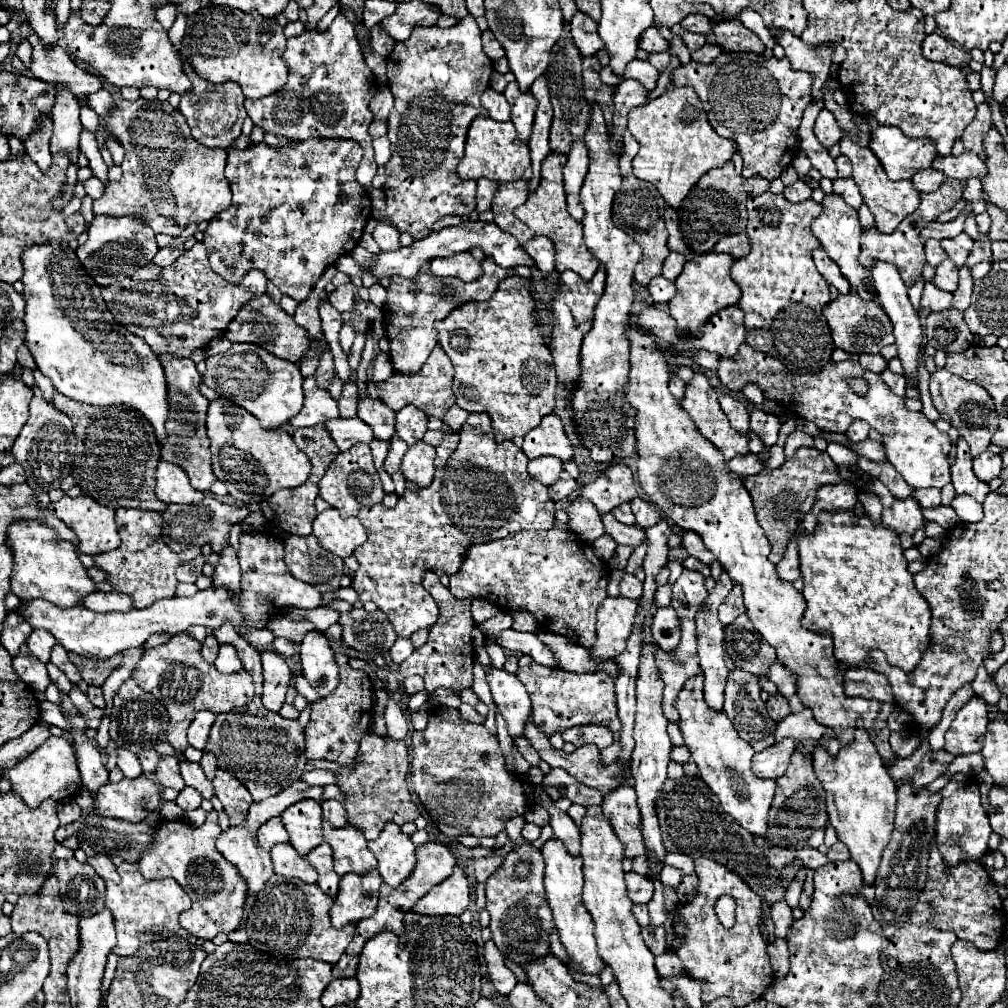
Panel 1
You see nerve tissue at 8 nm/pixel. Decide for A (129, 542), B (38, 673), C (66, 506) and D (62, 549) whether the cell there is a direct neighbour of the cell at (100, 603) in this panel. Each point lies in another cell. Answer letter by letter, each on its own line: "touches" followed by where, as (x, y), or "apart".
A: touches (128, 595)
B: apart
C: apart
D: touches (88, 596)

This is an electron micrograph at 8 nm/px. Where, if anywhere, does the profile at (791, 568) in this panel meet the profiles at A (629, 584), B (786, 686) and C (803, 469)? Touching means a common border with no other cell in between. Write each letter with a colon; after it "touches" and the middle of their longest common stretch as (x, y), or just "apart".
A: apart
B: apart
C: touches (786, 546)

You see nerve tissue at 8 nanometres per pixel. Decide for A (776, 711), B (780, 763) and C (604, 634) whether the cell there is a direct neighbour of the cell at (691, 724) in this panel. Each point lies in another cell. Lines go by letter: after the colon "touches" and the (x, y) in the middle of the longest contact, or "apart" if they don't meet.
A: apart
B: touches (755, 773)
C: apart

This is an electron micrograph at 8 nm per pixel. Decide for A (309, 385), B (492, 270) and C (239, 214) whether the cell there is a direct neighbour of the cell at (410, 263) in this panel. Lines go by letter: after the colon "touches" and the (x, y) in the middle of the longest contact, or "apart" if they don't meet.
A: apart
B: touches (413, 277)
C: touches (340, 256)

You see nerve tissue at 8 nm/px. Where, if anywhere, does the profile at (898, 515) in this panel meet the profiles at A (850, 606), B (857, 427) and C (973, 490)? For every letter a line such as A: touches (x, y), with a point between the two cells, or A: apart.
A: touches (890, 528)
B: apart
C: apart

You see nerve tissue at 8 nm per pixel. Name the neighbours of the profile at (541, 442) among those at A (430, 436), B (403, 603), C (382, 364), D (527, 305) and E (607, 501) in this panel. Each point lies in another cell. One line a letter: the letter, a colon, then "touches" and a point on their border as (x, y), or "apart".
A: apart
B: touches (524, 453)
C: apart
D: touches (538, 424)
E: apart

